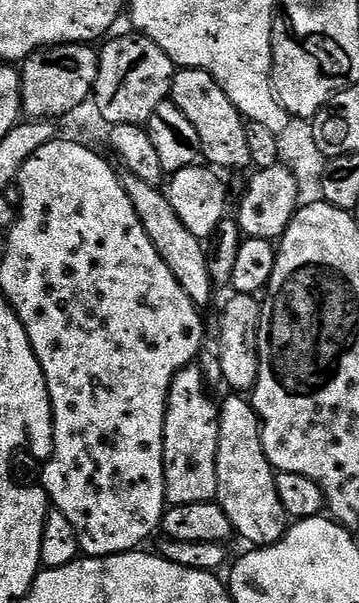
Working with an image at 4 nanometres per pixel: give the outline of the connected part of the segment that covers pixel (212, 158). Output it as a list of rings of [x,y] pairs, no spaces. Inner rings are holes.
[[[176,69],[171,81],[170,101],[174,102],[177,108],[181,108],[181,112],[185,112],[189,124],[193,124],[193,128],[197,128],[197,140],[204,163],[210,164],[220,171],[243,170],[251,166],[249,140],[245,140],[247,131],[245,119],[233,104],[233,100],[229,100],[229,96],[225,96],[221,84],[217,84],[217,80],[213,80],[213,76],[209,76],[209,72]]]

